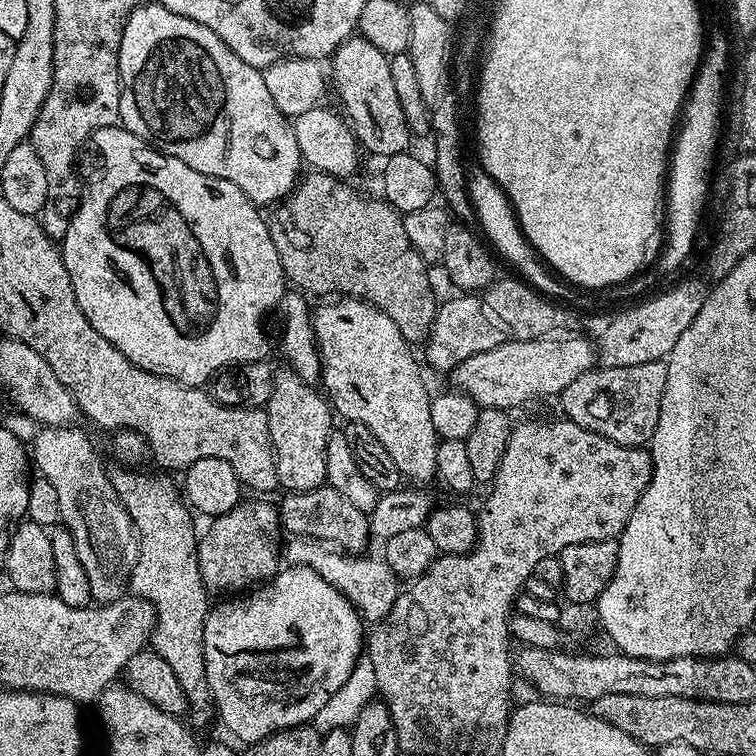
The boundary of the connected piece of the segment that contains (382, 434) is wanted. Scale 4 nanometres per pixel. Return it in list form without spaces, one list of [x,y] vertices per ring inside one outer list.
[[[332,298],[317,303],[312,314],[313,334],[316,348],[320,353],[320,380],[326,399],[332,405],[337,417],[345,416],[348,422],[360,422],[362,426],[386,446],[386,454],[394,458],[401,477],[408,482],[433,479],[436,476],[436,446],[438,437],[434,422],[430,422],[430,402],[432,396],[424,385],[424,376],[420,373],[420,364],[416,361],[408,340],[402,338],[398,326],[382,314],[367,300],[351,298]]]

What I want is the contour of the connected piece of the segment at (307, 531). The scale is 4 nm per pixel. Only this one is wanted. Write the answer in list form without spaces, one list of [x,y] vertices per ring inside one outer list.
[[[330,487],[315,488],[309,492],[289,492],[285,500],[278,504],[280,527],[285,533],[306,540],[321,540],[345,554],[360,554],[370,541],[368,531],[369,513],[358,510],[347,498],[342,498],[338,490]]]

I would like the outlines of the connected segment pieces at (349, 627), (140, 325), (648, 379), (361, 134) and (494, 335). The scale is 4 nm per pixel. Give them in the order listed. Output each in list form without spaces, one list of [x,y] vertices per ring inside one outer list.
[[[295,566],[281,567],[263,586],[225,600],[225,604],[209,611],[204,623],[206,678],[218,720],[220,716],[221,722],[245,745],[255,744],[283,728],[315,721],[318,710],[330,702],[330,694],[341,688],[360,661],[366,644],[360,613],[316,572]]]
[[[99,128],[92,135],[91,143],[96,144],[97,150],[100,151],[100,176],[94,177],[89,184],[87,181],[80,204],[75,212],[71,213],[62,241],[64,265],[74,286],[74,298],[78,298],[78,306],[82,306],[82,314],[86,314],[90,326],[94,326],[94,330],[98,330],[98,334],[102,334],[106,342],[126,354],[126,358],[130,358],[134,366],[150,374],[158,374],[193,386],[207,385],[217,374],[233,366],[253,364],[256,360],[265,359],[269,354],[268,336],[264,333],[264,312],[279,305],[286,291],[286,281],[278,250],[274,250],[274,238],[270,238],[268,221],[263,215],[260,217],[261,209],[253,204],[250,198],[246,198],[246,194],[242,194],[242,190],[234,186],[234,182],[207,176],[186,166],[186,162],[178,162],[178,158],[164,155],[142,138],[135,136],[129,128]]]
[[[664,360],[617,368],[593,366],[589,372],[578,374],[578,378],[560,392],[558,403],[564,407],[563,415],[578,426],[602,434],[602,438],[610,438],[610,442],[643,448],[651,441],[658,426],[667,373],[668,366]]]
[[[353,34],[336,49],[336,92],[344,103],[343,115],[352,133],[365,153],[373,152],[379,158],[387,158],[399,152],[409,151],[410,133],[402,118],[402,106],[390,79],[389,57],[378,46],[359,34]]]
[[[452,294],[448,301],[436,309],[436,317],[422,351],[428,355],[428,364],[436,372],[451,373],[466,358],[494,350],[494,346],[504,343],[506,333],[484,306],[483,299],[476,294]]]

